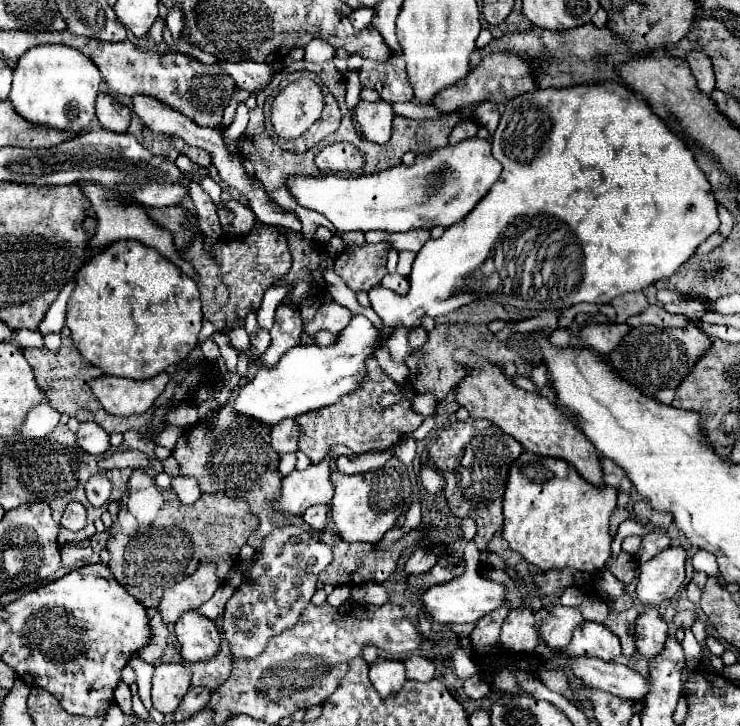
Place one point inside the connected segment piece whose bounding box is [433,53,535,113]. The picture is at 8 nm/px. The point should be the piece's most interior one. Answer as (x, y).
(499, 76)

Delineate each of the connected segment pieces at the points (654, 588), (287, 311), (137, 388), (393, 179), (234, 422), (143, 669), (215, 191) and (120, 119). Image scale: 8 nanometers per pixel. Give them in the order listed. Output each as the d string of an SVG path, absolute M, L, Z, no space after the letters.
M669 545L653 559L639 567L637 601L645 607L659 607L661 601L671 599L685 581L685 547Z
M283 301L275 311L275 325L271 329L271 347L267 353L261 355L261 363L271 367L277 365L277 361L293 347L301 345L301 333L303 333L303 321L299 305L293 301Z
M159 373L147 381L103 375L91 381L91 391L107 413L115 417L129 417L151 409L155 399L163 393L167 381L167 373Z
M479 137L465 139L457 145L447 145L443 149L435 149L431 153L421 153L415 157L415 163L411 167L395 165L385 171L359 175L359 177L331 177L331 175L319 175L319 177L301 177L291 175L285 181L287 191L295 199L297 205L305 209L313 209L321 215L325 215L339 233L349 231L389 231L389 233L403 233L411 229L433 229L435 225L451 227L457 221L461 221L479 201L487 195L491 185L501 175L501 163L491 155L491 143Z
M223 407L219 413L219 429L215 433L203 433L203 429L185 431L171 455L179 463L181 475L193 475L199 481L203 493L223 491L229 497L245 497L245 501L259 513L259 531L249 537L249 545L259 549L273 529L283 525L303 525L303 519L289 513L277 513L269 503L275 501L281 493L281 475L277 471L279 455L271 449L269 441L271 429L265 425L255 425L245 417L231 417L231 409Z
M133 653L131 655L131 659L129 659L129 665L135 669L135 673L137 673L137 687L139 687L139 697L141 697L141 701L143 701L143 705L147 707L147 709L151 709L151 697L149 697L149 687L151 687L151 677L153 677L153 665L151 663L147 663L147 661L143 661L137 653Z
M205 177L203 181L201 181L201 187L209 193L209 197L215 201L215 205L219 207L221 205L221 193L223 193L223 189L221 189L221 185L219 183L215 183L211 177Z
M101 89L97 95L95 115L103 129L109 129L115 133L127 131L129 119L131 119L131 111L125 105L121 105L117 99L113 99L105 89Z

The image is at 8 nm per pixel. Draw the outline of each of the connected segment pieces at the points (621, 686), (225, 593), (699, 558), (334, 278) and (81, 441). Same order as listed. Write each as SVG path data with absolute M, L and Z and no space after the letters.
M573 657L569 669L585 685L611 695L631 701L641 701L647 695L647 679L631 671L627 665L597 657Z
M223 585L207 603L203 603L197 611L199 613L203 613L205 617L209 617L209 619L215 619L219 613L223 613L223 605L227 603L227 599L231 597L235 593L235 589L231 587L231 585Z
M699 549L699 551L695 553L695 557L693 557L693 567L695 567L697 571L705 571L707 575L719 575L715 557L713 557L711 553L703 551L703 549Z
M325 269L325 271L323 271L323 277L325 277L327 282L327 290L335 301L347 307L353 315L361 314L369 317L371 323L377 323L377 325L375 325L377 329L383 325L381 319L377 317L377 313L375 313L371 307L363 308L359 305L355 297L355 292L345 285L333 269Z
M91 423L79 427L77 445L87 455L103 455L111 447L109 445L109 435L103 433L103 429L99 429L99 425L91 425Z

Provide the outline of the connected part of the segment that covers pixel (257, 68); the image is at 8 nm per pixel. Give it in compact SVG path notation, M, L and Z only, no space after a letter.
M241 61L241 63L221 63L229 67L229 75L235 79L239 89L253 91L261 85L267 85L271 79L269 65L259 65L253 61Z

